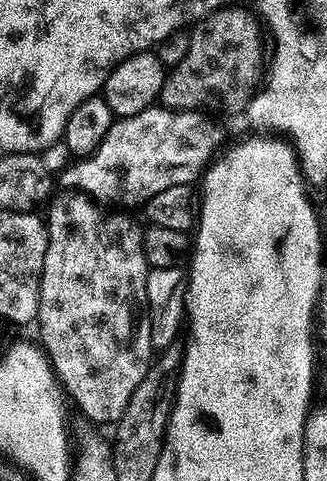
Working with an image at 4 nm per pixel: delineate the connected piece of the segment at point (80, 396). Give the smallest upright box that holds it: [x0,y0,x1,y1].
[36,191,154,426]

